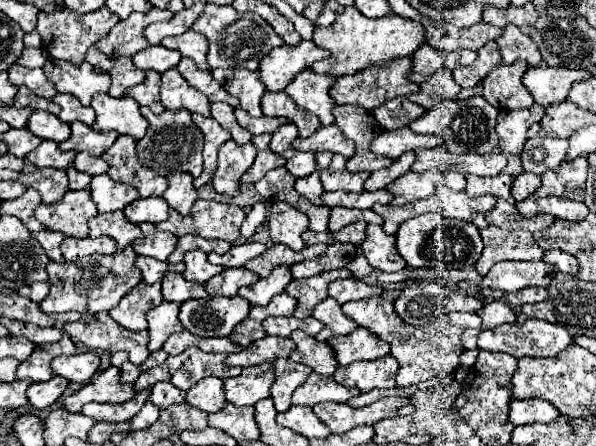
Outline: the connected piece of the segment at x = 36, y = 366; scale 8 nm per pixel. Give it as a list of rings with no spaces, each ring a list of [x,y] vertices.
[[[63,333],[61,341],[49,343],[47,347],[35,347],[31,357],[23,361],[17,369],[17,379],[31,379],[31,381],[49,381],[53,377],[51,361],[59,355],[75,355],[75,345],[67,333]]]

